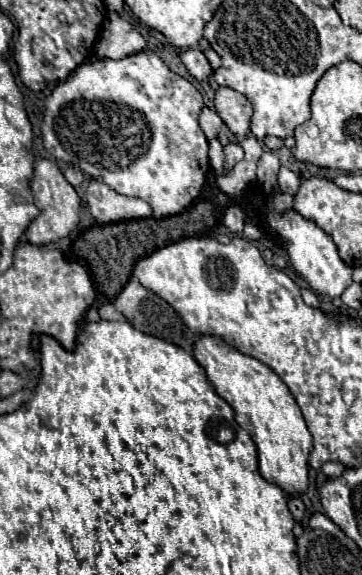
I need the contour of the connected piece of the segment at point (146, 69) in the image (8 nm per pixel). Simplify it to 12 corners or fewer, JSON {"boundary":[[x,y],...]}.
{"boundary":[[152,50],[78,66],[46,100],[54,158],[192,206],[202,94]]}

